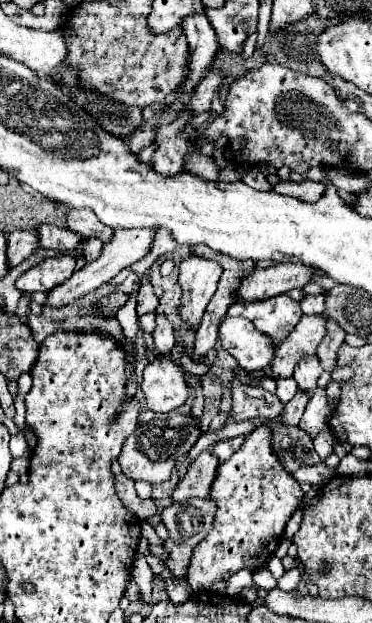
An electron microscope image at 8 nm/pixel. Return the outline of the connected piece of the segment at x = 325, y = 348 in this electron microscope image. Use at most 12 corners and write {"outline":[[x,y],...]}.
{"outline":[[327,321],[327,335],[317,347],[321,367],[337,367],[345,331]]}

